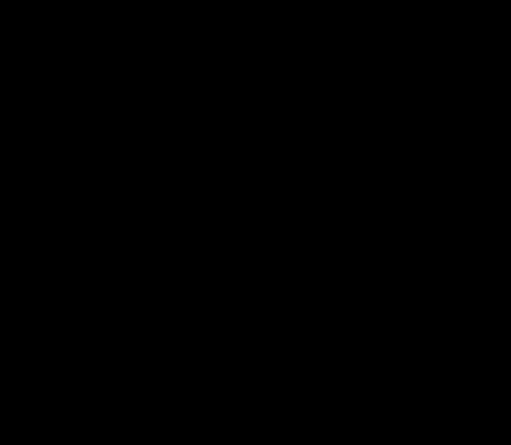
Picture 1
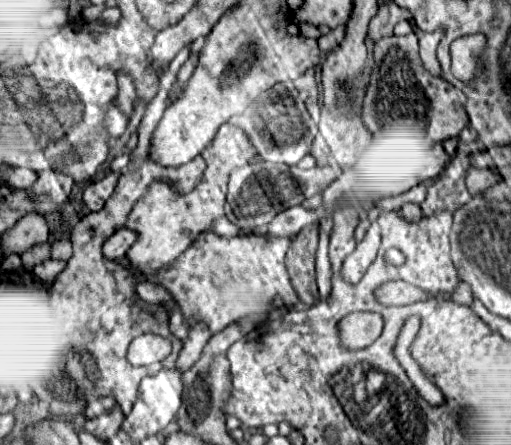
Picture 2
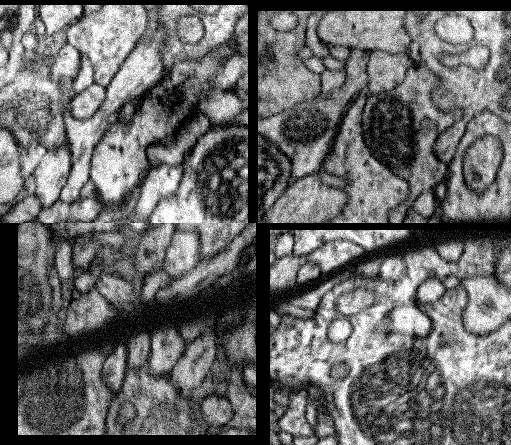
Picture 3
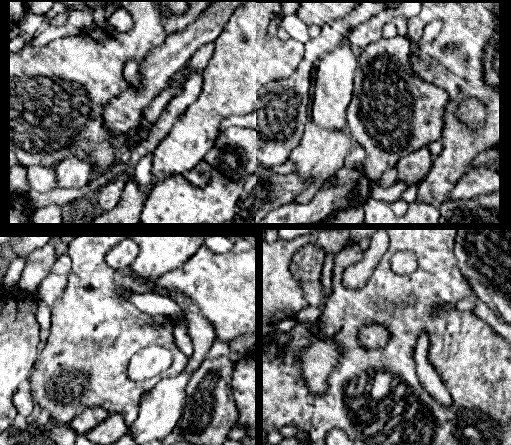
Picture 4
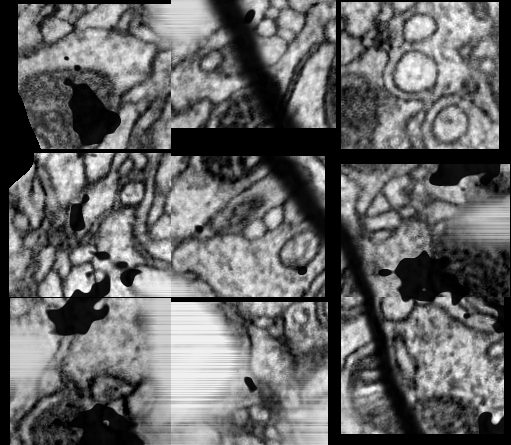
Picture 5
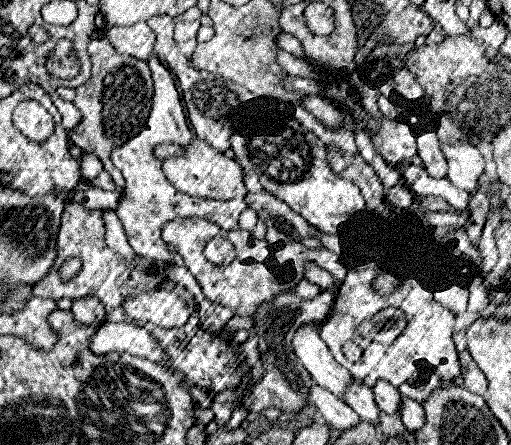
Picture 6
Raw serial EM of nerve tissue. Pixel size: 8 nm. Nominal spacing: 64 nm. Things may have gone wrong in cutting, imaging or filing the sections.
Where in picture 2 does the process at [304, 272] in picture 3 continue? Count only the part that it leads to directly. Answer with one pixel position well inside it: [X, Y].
[300, 261]

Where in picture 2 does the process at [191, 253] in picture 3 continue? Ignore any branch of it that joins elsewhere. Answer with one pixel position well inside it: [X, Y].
[122, 241]

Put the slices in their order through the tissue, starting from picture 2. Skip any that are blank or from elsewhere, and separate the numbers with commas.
2, 4, 5, 6, 3

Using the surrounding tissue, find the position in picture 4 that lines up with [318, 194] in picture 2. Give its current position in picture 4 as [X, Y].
[306, 196]

